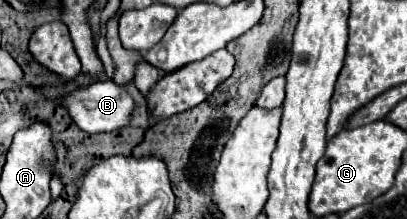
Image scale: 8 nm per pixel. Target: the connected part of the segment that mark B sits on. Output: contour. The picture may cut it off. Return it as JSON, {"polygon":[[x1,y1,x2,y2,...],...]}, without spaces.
{"polygon":[[99,81,99,83,91,83,85,89,73,91,71,97,65,101,65,105,75,125,89,135,113,133,113,131,129,127,133,119,133,111,135,111,133,97,127,93,125,87,119,87,113,81]]}

